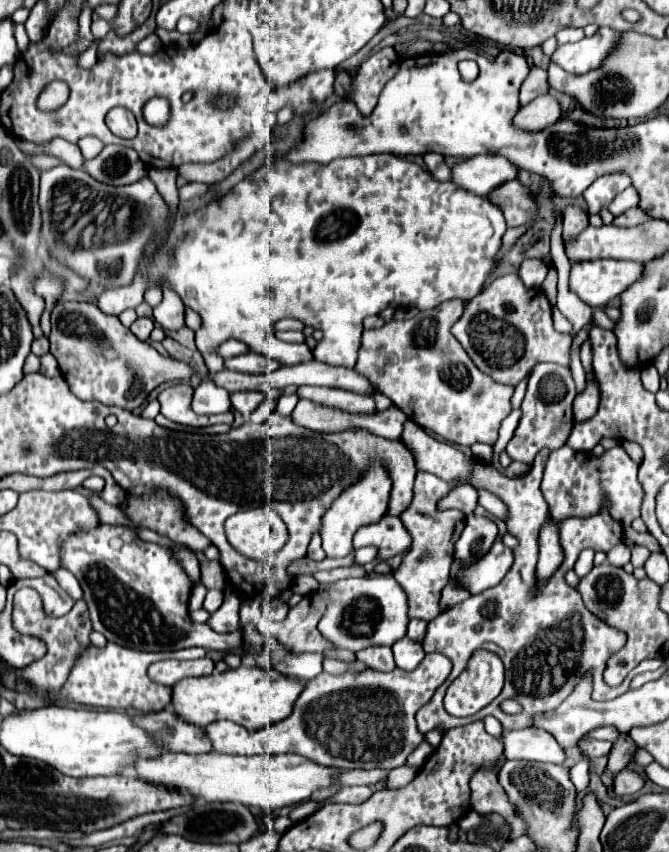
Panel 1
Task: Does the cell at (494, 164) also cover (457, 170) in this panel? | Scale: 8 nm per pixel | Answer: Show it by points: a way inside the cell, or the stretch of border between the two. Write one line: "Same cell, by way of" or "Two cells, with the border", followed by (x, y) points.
Same cell, by way of (475, 168)

